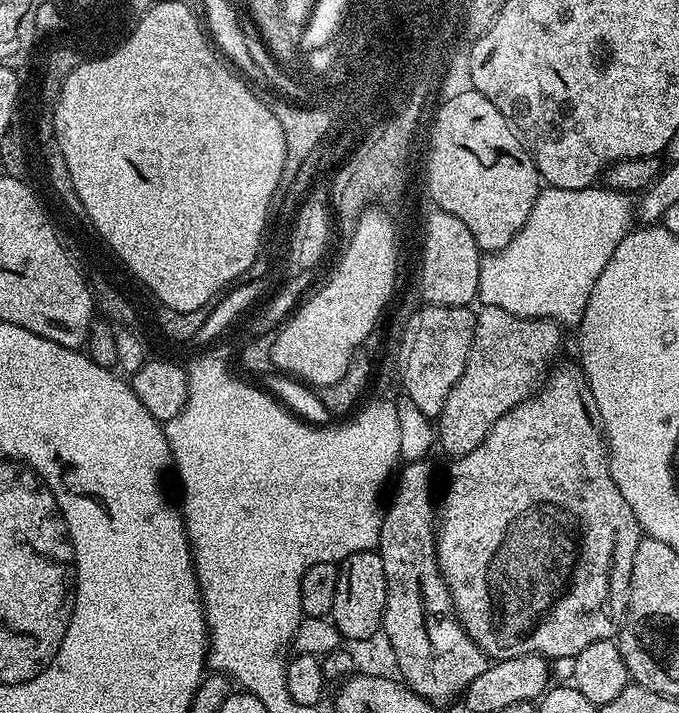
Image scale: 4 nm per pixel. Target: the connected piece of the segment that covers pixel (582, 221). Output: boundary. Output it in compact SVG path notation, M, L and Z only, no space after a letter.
M551 186L541 189L522 230L502 251L485 253L481 257L479 303L485 307L498 305L507 313L524 319L553 320L565 327L579 325L598 275L606 268L618 243L632 230L635 212L629 193L614 191L607 186L582 190L562 190Z

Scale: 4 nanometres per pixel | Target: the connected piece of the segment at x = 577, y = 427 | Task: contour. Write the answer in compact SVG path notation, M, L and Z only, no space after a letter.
M576 362L558 364L547 373L546 383L539 391L523 400L518 407L510 409L502 418L498 418L498 422L494 422L484 441L474 450L470 450L470 454L459 457L453 463L456 465L448 476L444 497L441 500L439 497L438 500L436 557L440 563L440 574L452 595L454 615L466 630L468 637L482 649L485 656L496 662L522 655L574 658L582 650L586 650L590 642L613 639L624 623L624 613L628 611L630 570L634 562L634 550L642 538L640 524L634 518L626 498L622 498L612 477L604 430L600 417L596 414L596 403L588 380L584 377L584 369Z

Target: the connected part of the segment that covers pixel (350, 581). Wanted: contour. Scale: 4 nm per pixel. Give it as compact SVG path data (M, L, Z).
M379 551L355 552L339 561L336 574L337 589L334 590L334 604L330 619L345 641L351 642L370 638L370 634L381 631L386 610L388 579L382 570Z

